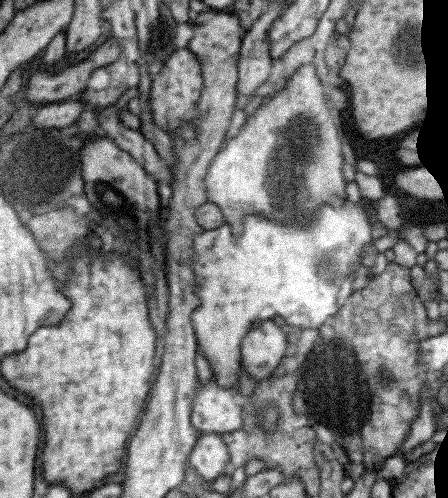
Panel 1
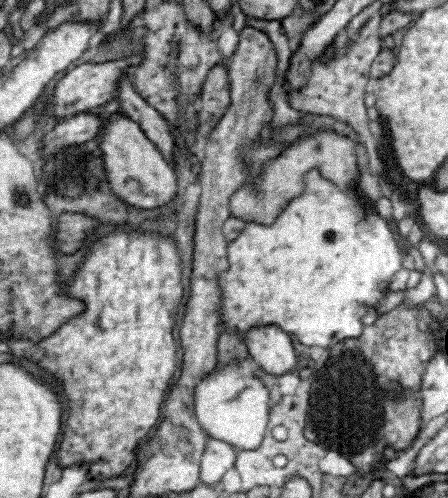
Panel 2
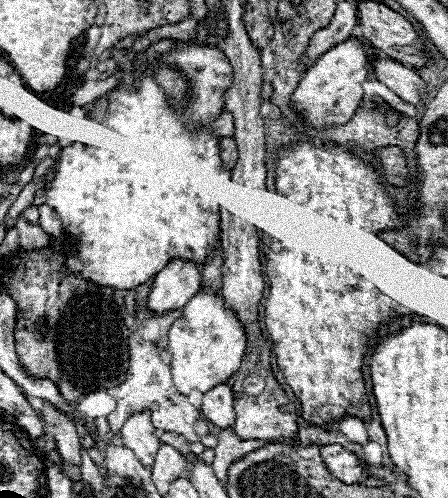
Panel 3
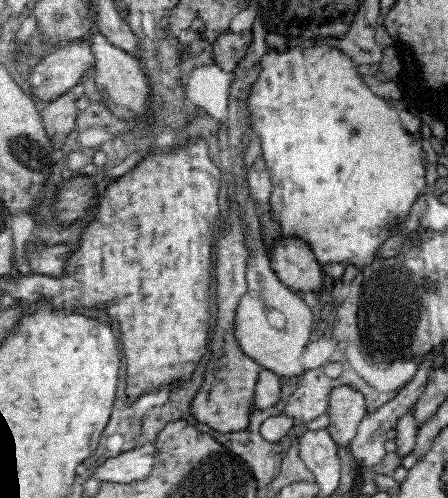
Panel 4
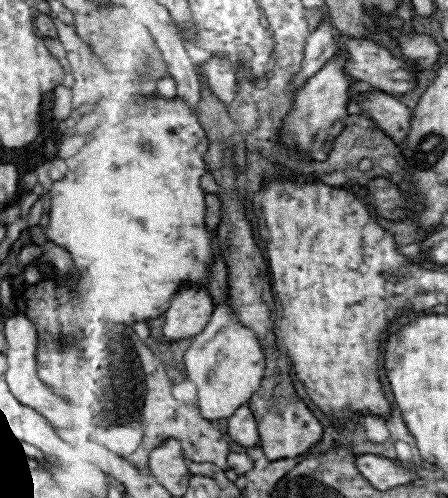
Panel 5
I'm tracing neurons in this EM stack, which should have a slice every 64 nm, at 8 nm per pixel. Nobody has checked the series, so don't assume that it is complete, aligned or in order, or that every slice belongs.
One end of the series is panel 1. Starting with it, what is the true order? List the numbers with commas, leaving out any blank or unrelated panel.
1, 2, 3, 5, 4

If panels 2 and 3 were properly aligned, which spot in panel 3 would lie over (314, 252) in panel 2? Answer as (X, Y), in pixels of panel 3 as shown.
(137, 185)

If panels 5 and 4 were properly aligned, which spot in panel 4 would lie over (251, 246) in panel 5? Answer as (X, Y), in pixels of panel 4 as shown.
(226, 217)

